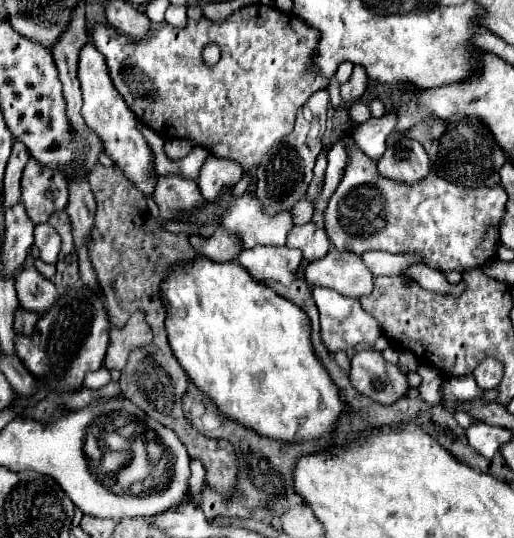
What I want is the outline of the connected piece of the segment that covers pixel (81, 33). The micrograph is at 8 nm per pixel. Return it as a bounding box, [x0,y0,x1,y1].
[53,18,91,134]

